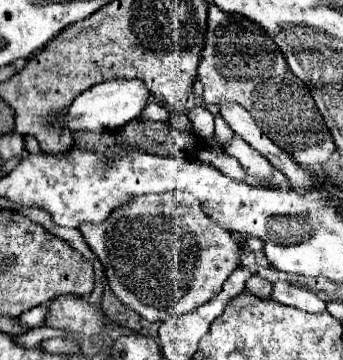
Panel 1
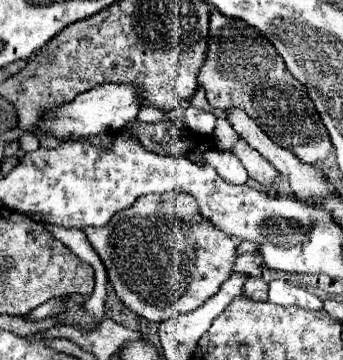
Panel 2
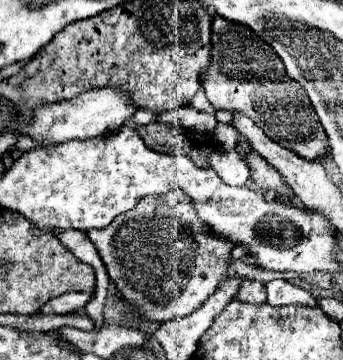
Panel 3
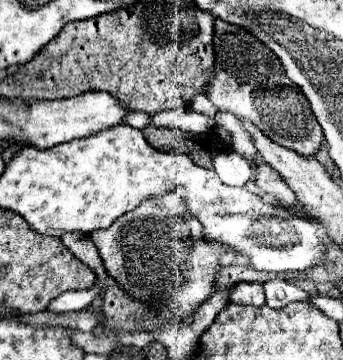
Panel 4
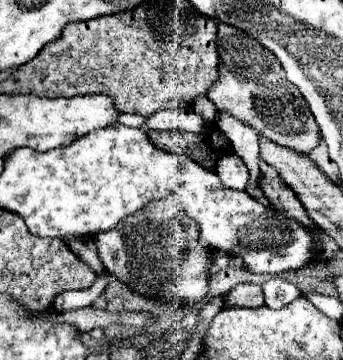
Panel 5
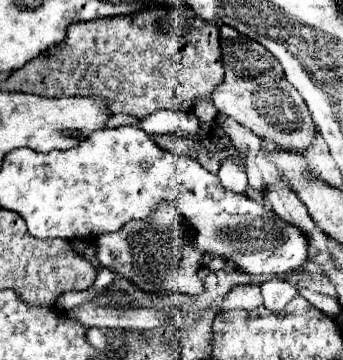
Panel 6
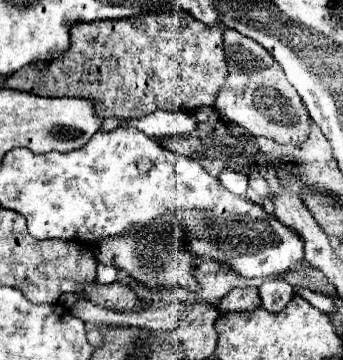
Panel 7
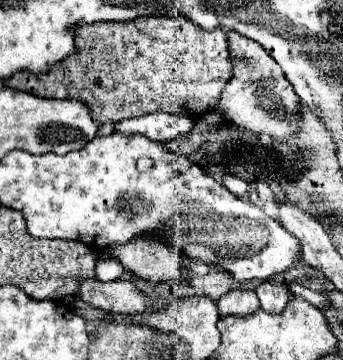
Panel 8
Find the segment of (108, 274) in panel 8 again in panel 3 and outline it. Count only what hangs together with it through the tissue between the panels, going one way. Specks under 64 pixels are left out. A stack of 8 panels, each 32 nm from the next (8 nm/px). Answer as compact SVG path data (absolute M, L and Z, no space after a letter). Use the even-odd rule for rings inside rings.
M94 290L92 292L68 292L68 294L62 294L60 298L52 298L40 312L48 312L48 314L52 314L52 312L56 312L56 314L80 312L92 300L92 296L94 296Z

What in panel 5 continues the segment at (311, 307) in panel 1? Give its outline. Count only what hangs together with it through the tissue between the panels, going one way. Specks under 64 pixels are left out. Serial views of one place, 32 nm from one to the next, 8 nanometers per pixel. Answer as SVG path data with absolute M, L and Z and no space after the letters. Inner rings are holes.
M272 278L268 282L264 282L262 290L264 290L266 306L274 310L281 309L288 302L292 302L296 296L302 294L294 284L282 278Z

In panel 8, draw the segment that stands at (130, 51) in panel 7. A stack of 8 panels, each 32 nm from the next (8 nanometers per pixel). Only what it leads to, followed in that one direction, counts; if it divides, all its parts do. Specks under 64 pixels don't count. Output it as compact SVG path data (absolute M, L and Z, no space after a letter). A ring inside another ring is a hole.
M150 16L144 20L132 20L128 24L90 24L88 28L76 30L76 40L84 44L84 52L68 56L68 60L52 68L48 76L40 76L40 80L36 80L36 76L28 76L28 72L22 72L20 76L12 76L12 80L6 80L4 84L42 98L74 98L78 102L84 102L92 110L96 124L102 126L104 122L146 116L158 110L180 114L180 104L218 104L220 92L232 76L226 32L204 32L184 18Z

